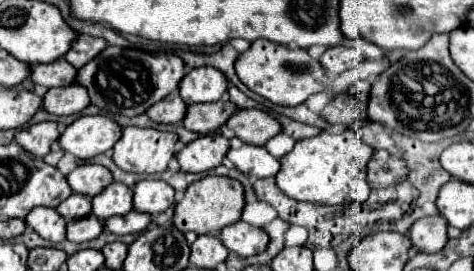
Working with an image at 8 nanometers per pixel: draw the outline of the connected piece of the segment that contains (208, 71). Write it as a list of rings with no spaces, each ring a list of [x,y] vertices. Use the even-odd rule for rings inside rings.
[[[196,67],[180,81],[180,97],[188,103],[218,101],[228,91],[228,79],[214,67]]]

